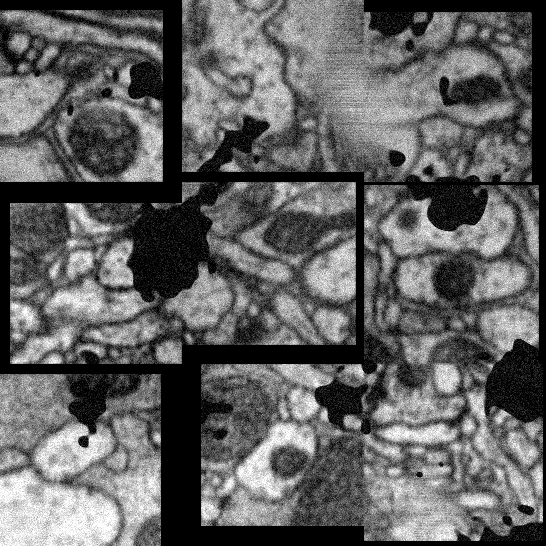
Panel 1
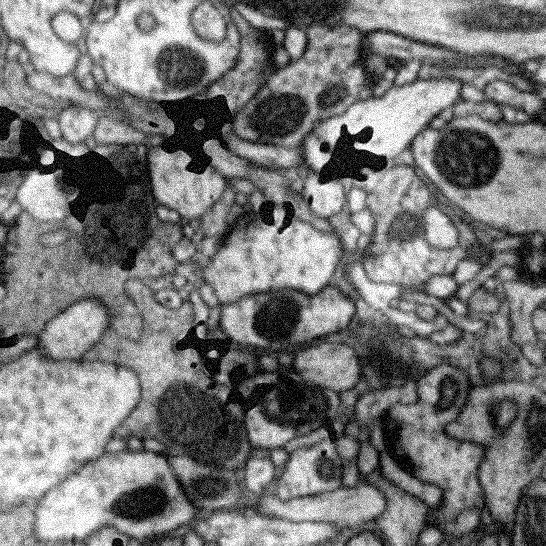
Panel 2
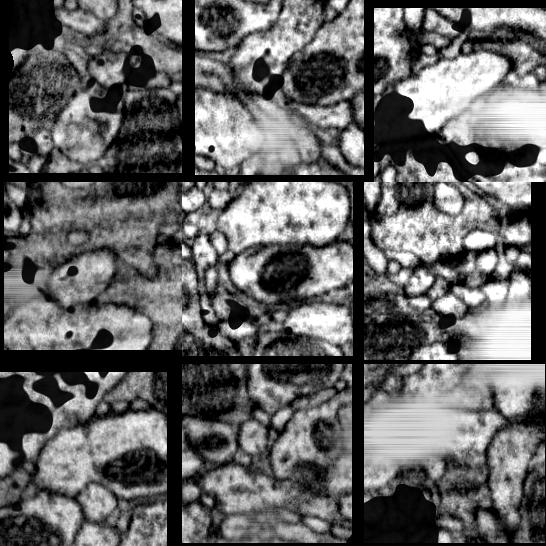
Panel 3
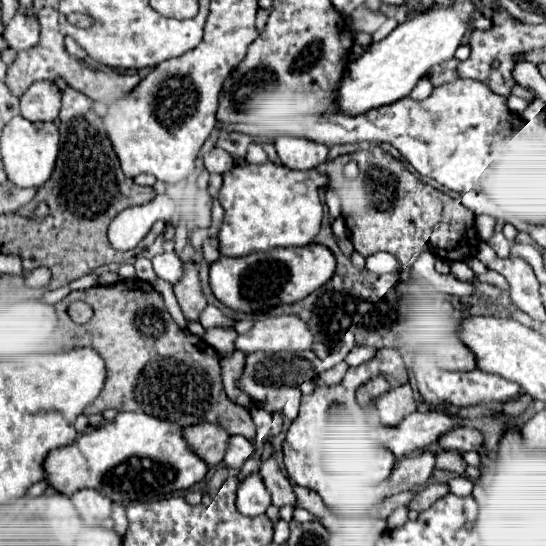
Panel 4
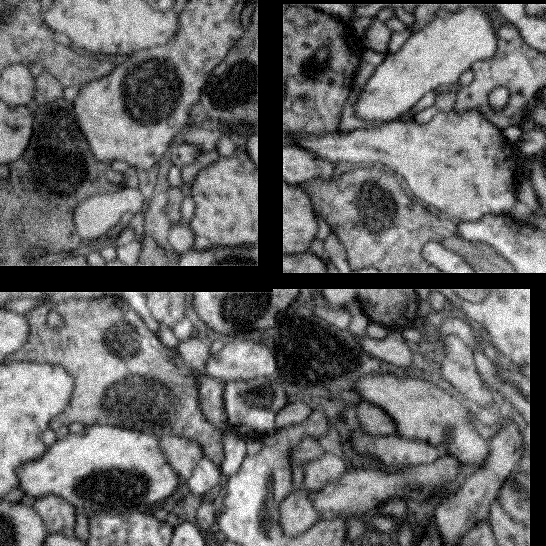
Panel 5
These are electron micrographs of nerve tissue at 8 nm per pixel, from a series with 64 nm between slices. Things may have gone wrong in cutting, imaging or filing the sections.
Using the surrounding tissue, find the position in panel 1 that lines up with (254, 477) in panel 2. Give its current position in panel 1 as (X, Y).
(72, 269)

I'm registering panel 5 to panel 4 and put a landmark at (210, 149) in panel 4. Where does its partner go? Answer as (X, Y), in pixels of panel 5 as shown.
(184, 142)

